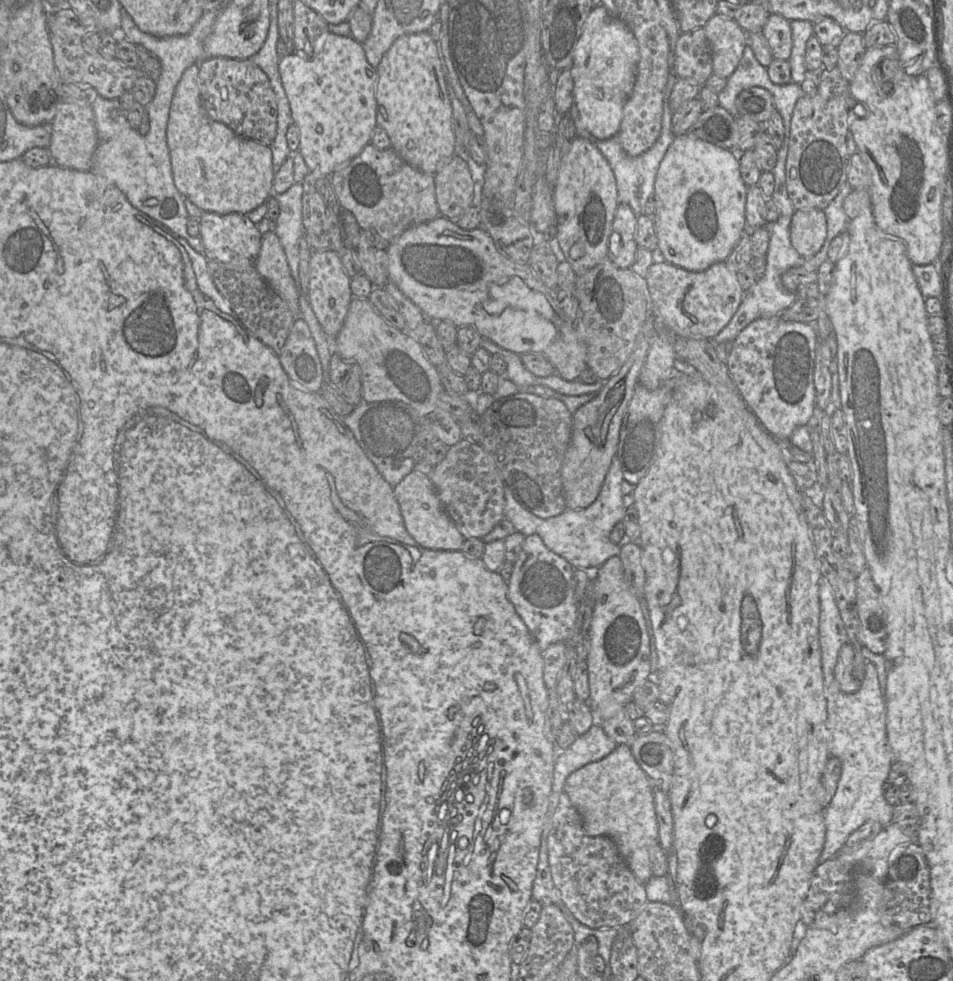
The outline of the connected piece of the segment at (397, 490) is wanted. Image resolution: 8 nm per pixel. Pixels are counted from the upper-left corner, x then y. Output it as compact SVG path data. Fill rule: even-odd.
M412 471L393 488L393 492L405 528L421 547L431 551L461 551L465 538L445 512L436 495L433 483L427 476Z

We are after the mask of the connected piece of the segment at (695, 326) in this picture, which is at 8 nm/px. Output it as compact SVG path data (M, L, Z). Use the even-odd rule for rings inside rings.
M656 254L645 280L654 317L675 337L682 338L714 338L729 323L745 293L737 273L729 270L725 262L692 272L666 262Z

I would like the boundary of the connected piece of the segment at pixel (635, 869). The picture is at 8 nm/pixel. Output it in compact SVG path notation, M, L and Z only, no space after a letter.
M617 744L604 758L571 773L564 792L579 812L586 833L611 838L628 868L645 884L653 876L651 848L659 843L659 830L653 783L636 762L630 747Z

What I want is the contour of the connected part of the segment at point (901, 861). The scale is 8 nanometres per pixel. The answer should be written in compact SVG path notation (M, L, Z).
M917 842L899 844L891 851L888 860L888 872L883 880L882 911L886 911L893 923L903 930L933 925L929 865Z

